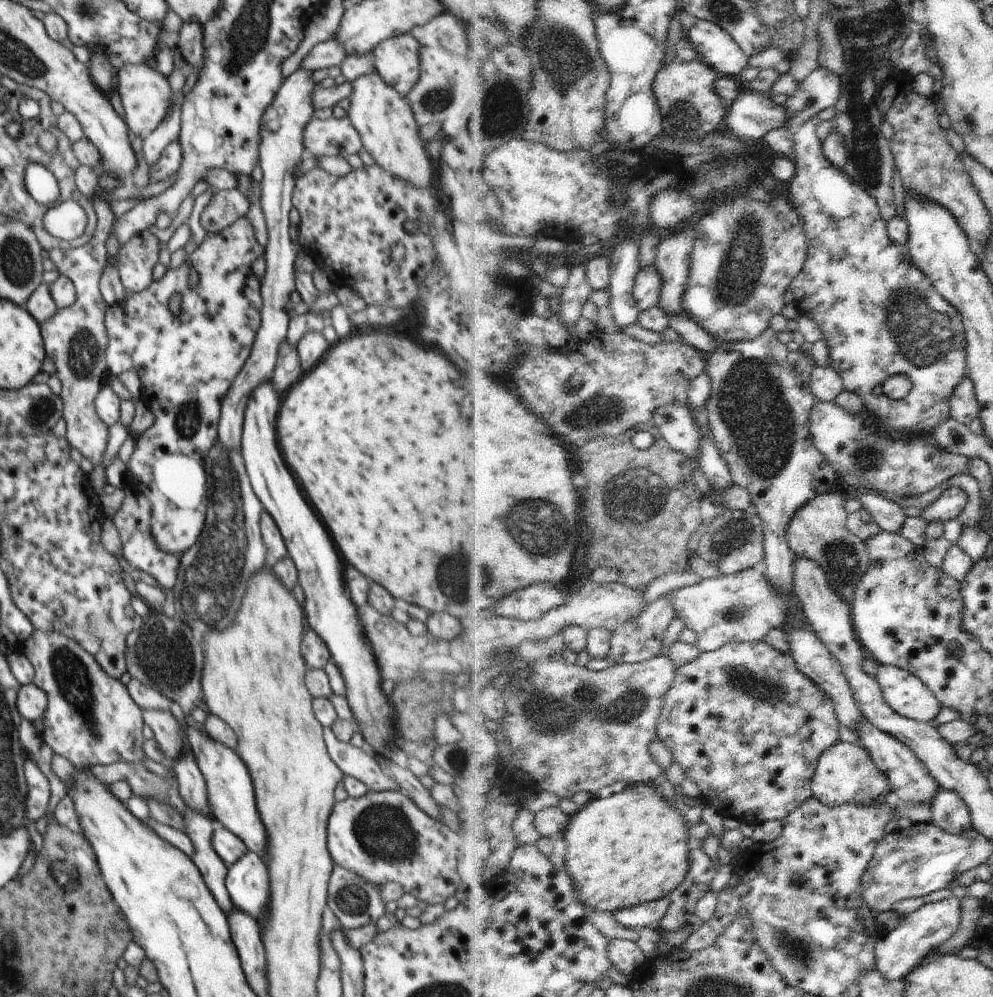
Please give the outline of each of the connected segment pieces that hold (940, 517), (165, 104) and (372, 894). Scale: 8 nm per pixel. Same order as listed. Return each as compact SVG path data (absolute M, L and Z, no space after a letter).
M950 487L941 493L938 499L922 510L922 517L926 522L942 521L959 518L964 510L968 496L962 488Z
M130 63L122 65L117 72L118 94L126 113L126 122L133 134L152 132L164 120L171 107L173 92L169 79L158 71L153 64Z
M334 864L327 887L327 906L338 917L343 928L357 929L376 923L385 913L385 902L381 895L382 886L367 881L364 877L359 877L351 870L344 869L343 866Z

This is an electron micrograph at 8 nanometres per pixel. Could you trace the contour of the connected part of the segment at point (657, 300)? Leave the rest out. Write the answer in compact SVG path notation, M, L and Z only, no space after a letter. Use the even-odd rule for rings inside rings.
M656 265L642 269L639 272L637 285L635 286L635 295L639 307L643 311L647 311L660 305L664 289L665 278Z

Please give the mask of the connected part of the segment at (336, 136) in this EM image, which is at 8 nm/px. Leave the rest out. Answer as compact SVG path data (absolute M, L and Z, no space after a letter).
M313 116L303 130L303 143L314 156L327 158L346 158L363 147L348 117L322 120Z

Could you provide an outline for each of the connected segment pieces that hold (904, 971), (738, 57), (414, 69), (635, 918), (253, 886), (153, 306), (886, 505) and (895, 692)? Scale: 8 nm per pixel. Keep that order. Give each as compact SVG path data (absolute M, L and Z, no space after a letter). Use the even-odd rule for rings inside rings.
M957 897L926 903L910 914L898 928L886 933L878 943L877 955L880 972L887 979L906 981L930 953L936 951L944 940L956 932L959 922L960 899Z
M699 19L689 31L689 41L706 64L717 70L721 76L740 77L740 72L750 68L750 55L738 44L737 39L721 24L711 20Z
M410 34L380 42L372 51L376 72L406 98L419 79L421 45Z
M663 898L635 907L617 910L614 914L618 921L625 927L634 929L646 928L646 926L658 927L669 913L672 900Z
M248 851L229 866L225 878L231 901L236 909L261 922L269 912L271 895L269 870L266 862Z
M246 216L239 218L233 222L228 228L225 228L219 233L208 233L203 242L190 255L188 261L184 261L181 268L168 269L162 278L153 280L152 284L137 293L126 292L125 298L113 305L107 305L105 310L105 325L109 336L108 344L105 348L105 359L108 365L110 375L119 376L120 373L126 371L136 371L139 373L142 386L142 395L140 400L144 401L150 407L150 410L155 414L154 424L136 437L134 452L127 466L127 485L134 492L146 494L151 502L151 533L157 545L167 553L186 553L194 551L198 545L198 540L202 534L205 520L206 510L208 510L208 486L209 478L205 471L205 456L209 450L215 446L217 442L218 423L221 417L221 400L226 396L228 389L232 386L234 379L238 376L240 370L245 365L247 358L250 356L253 342L255 341L258 329L261 325L261 308L263 300L261 297L261 283L252 273L251 266L265 255L265 248L256 240L250 219ZM190 270L196 270L199 276L198 284L190 287L188 276ZM173 294L181 294L182 304L181 312L174 315L169 307L169 300Z
M859 492L857 499L862 502L862 506L873 512L877 523L884 531L901 533L906 521L910 518L904 506L874 492L868 494Z
M882 664L877 679L890 706L902 716L930 723L940 712L936 695L912 671Z

